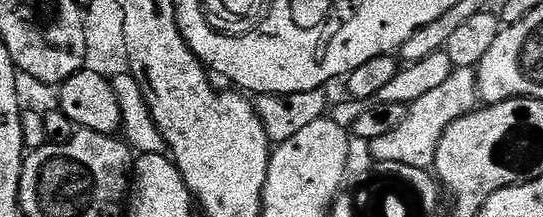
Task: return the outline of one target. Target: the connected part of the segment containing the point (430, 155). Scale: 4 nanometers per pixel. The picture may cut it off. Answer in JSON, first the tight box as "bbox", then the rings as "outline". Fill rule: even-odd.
{"bbox":[369,68,479,169],"outline":[[[455,68],[454,73],[437,90],[424,94],[424,98],[407,107],[406,121],[392,130],[392,134],[369,141],[373,159],[379,165],[396,162],[404,166],[429,169],[436,158],[440,138],[444,138],[444,130],[448,130],[452,122],[475,111],[479,104],[477,71],[473,68]]]}

